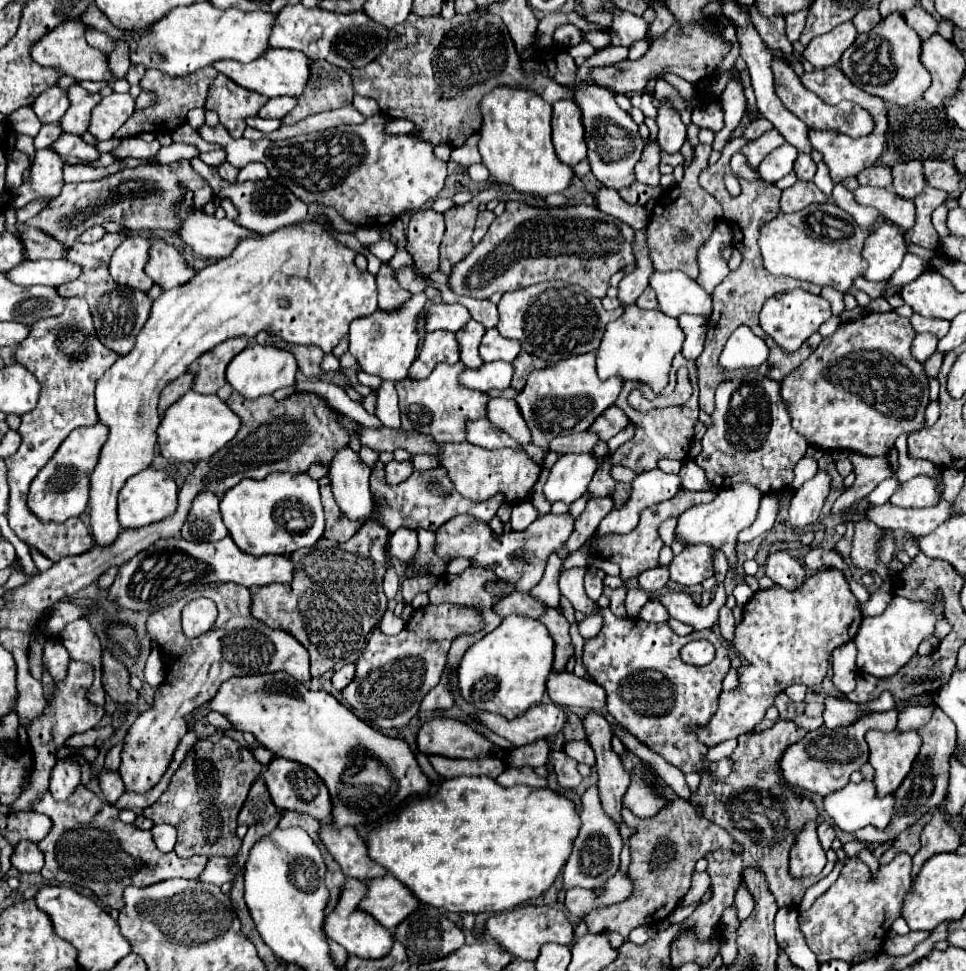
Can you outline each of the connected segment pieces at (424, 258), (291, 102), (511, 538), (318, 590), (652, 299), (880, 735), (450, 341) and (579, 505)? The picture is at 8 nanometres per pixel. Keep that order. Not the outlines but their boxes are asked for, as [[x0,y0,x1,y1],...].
[[406,210,444,276],[260,96,296,120],[434,514,574,592],[252,516,388,676],[636,288,658,308],[866,732,922,796],[408,330,460,378],[569,492,591,519]]

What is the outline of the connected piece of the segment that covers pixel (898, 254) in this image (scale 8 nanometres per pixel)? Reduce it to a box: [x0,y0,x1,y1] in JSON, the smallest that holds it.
[862,224,906,280]

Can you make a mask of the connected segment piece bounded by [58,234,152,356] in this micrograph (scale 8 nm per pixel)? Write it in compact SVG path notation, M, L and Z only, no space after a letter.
M106 234L104 238L100 238L98 242L94 242L90 246L76 242L70 248L70 252L66 254L66 260L80 264L82 276L74 282L58 286L58 292L62 292L62 296L78 296L88 302L98 340L120 356L126 356L132 350L134 340L136 340L138 332L142 330L144 322L148 320L150 306L152 306L152 300L144 292L138 292L138 296L114 294L118 290L118 284L112 280L112 276L108 272L108 262L110 262L110 256L114 254L114 250L118 248L118 244L122 244L124 240L126 240L124 234Z

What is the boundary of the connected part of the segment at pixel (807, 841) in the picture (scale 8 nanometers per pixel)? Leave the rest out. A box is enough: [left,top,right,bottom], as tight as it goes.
[790,822,826,878]

